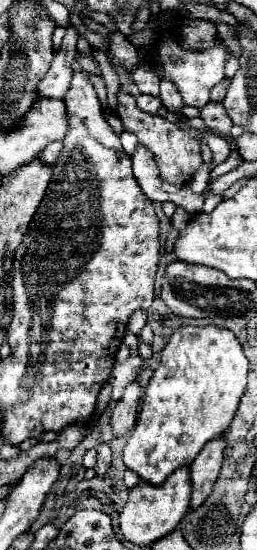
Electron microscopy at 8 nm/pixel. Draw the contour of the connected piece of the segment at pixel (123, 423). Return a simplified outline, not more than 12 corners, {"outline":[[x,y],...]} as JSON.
{"outline":[[139,381],[125,387],[111,411],[115,437],[135,427],[141,395]]}

